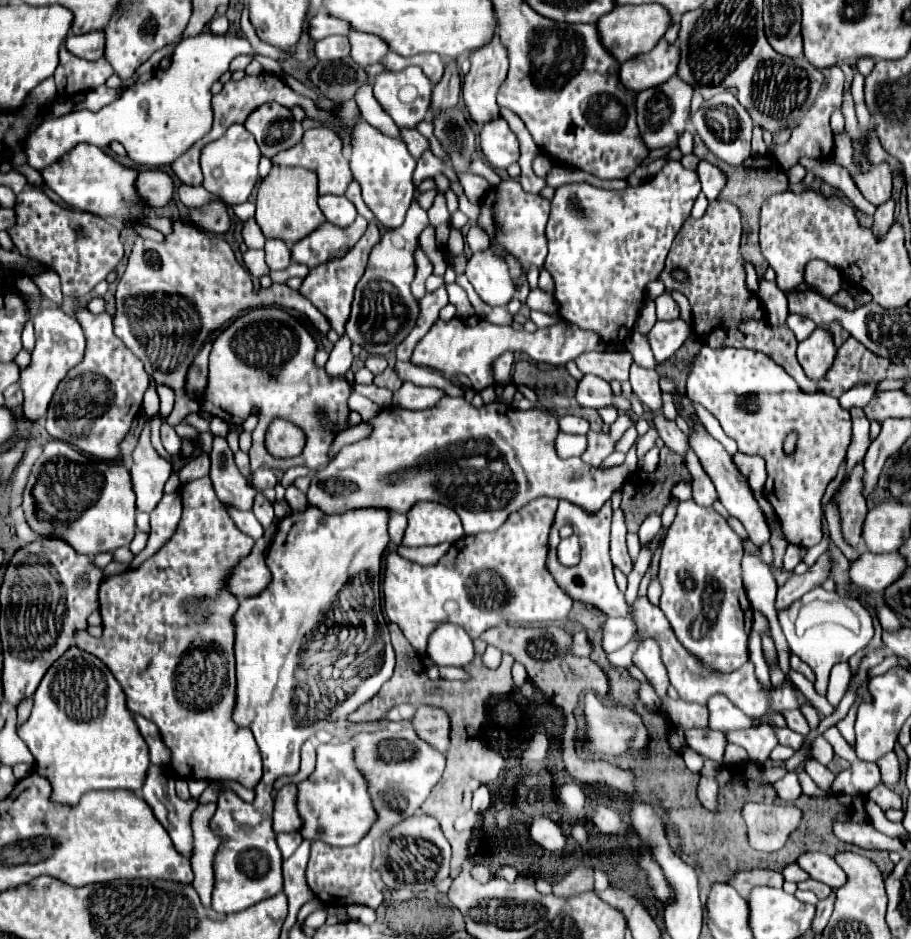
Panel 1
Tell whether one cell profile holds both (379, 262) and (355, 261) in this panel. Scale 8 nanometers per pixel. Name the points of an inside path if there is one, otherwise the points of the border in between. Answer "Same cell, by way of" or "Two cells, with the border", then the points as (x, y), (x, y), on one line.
Two cells, with the border (346, 324), (351, 314), (351, 305), (356, 286), (362, 279), (367, 268), (369, 255), (374, 246), (380, 243), (381, 236)

